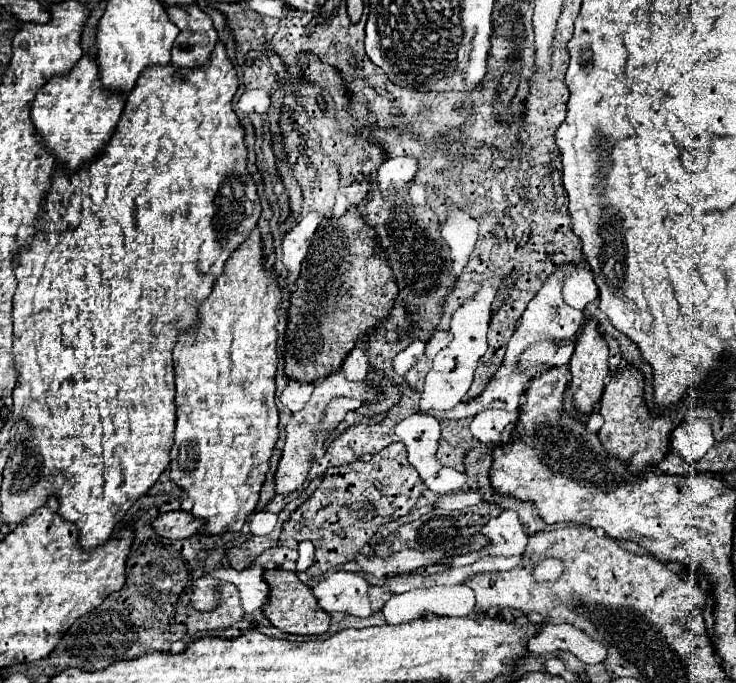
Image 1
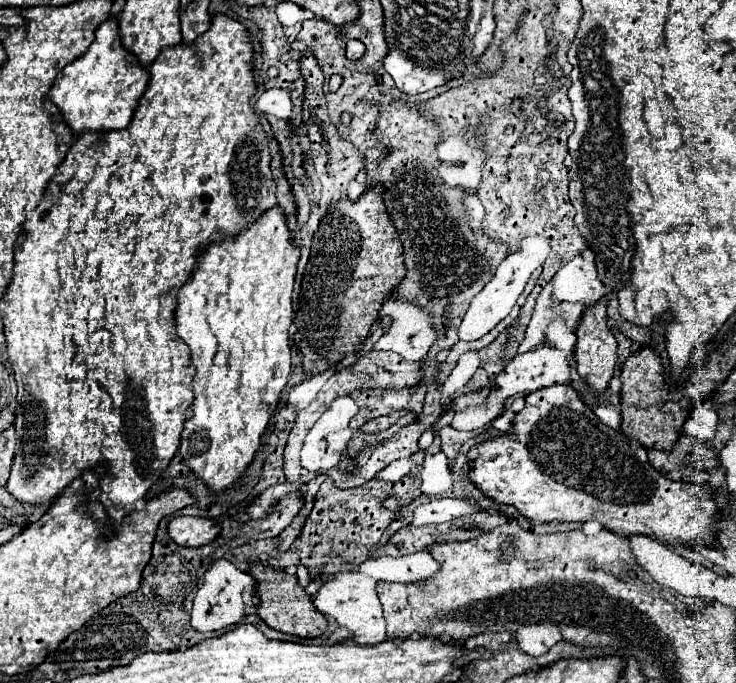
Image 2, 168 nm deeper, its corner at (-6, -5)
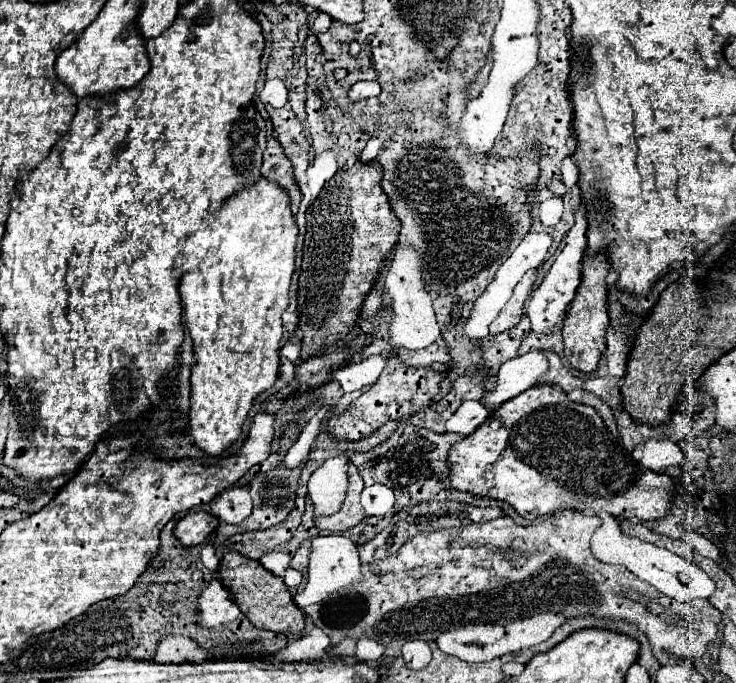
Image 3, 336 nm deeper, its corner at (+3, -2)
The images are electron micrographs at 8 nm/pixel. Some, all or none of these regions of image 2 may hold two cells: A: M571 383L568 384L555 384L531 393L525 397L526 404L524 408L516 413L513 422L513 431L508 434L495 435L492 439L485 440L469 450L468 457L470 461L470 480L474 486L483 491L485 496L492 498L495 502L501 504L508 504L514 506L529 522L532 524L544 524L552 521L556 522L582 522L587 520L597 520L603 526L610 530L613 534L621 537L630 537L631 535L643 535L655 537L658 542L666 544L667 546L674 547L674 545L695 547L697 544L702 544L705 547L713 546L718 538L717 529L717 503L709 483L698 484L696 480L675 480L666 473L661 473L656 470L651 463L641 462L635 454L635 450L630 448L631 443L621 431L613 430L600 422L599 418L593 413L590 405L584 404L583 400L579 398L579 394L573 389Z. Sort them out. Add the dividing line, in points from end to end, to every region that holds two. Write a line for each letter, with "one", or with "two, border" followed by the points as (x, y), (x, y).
A: one

